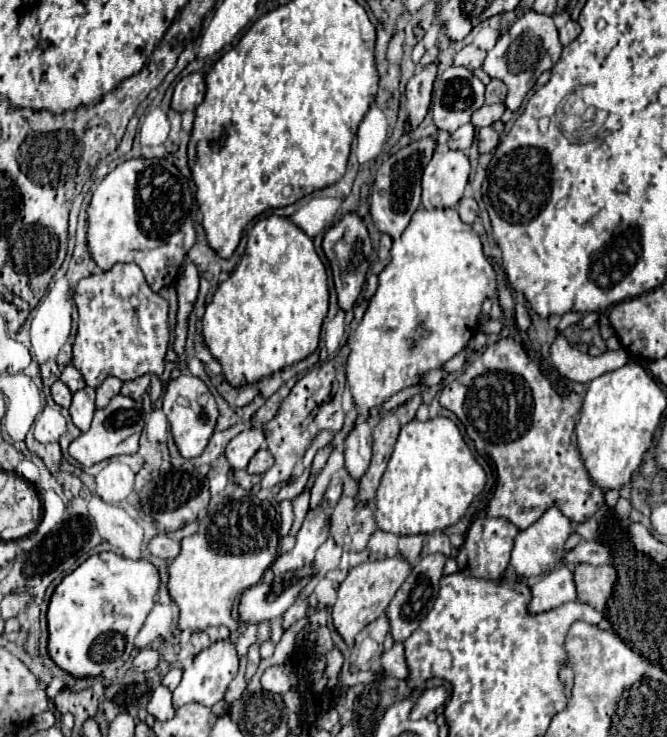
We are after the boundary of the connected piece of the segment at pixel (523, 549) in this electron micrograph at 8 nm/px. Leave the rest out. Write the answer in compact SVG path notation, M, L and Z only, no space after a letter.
M551 505L531 527L523 529L517 533L515 537L515 545L513 545L513 553L511 553L511 565L515 567L517 575L523 577L537 577L545 571L549 571L551 567L557 565L557 561L563 557L565 553L565 541L571 533L571 521L557 509L557 505Z

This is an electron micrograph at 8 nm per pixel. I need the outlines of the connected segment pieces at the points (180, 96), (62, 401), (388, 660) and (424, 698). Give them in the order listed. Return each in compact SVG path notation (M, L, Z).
M195 71L187 77L183 77L173 93L171 107L179 113L183 111L195 111L195 107L203 101L205 97L205 75L201 71Z
M55 381L55 385L51 387L51 395L53 395L53 399L55 399L55 403L57 403L59 407L69 409L73 393L69 391L69 387L67 387L63 381Z
M396 642L387 653L383 653L381 657L381 667L397 677L397 679L407 679L407 665L405 665L404 645L401 642Z
M443 687L437 689L425 689L425 693L417 699L417 705L413 709L413 719L421 719L427 717L431 711L435 711L437 707L441 707L447 699L447 693Z

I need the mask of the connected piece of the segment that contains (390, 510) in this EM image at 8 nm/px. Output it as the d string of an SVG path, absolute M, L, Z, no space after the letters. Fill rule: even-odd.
M447 417L409 421L377 489L377 527L395 535L433 533L455 525L485 487L485 471L471 455L459 427Z

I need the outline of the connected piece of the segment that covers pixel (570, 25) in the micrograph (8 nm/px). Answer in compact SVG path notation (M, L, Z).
M567 21L561 29L559 29L559 39L563 45L569 45L577 35L581 33L581 27L577 21Z

